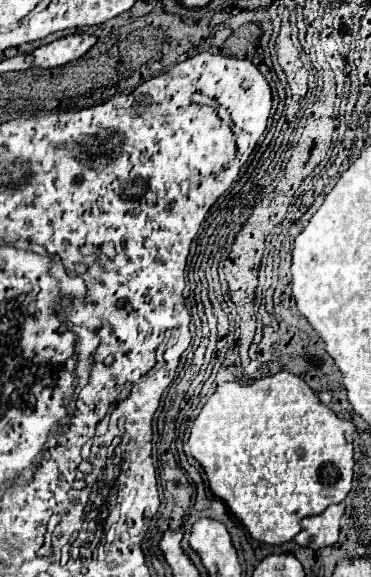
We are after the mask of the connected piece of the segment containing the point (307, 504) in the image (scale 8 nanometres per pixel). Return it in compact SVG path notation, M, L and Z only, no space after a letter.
M280 371L246 385L218 385L196 417L188 443L194 459L208 477L212 493L244 523L252 539L280 545L298 535L300 519L320 515L328 505L340 503L348 495L354 467L354 433L354 423L340 419L326 407L302 377Z

